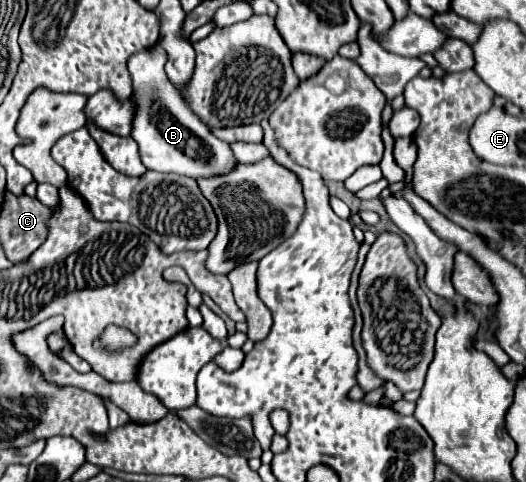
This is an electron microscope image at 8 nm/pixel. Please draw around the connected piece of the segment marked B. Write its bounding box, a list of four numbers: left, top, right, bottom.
[128,45,238,177]

